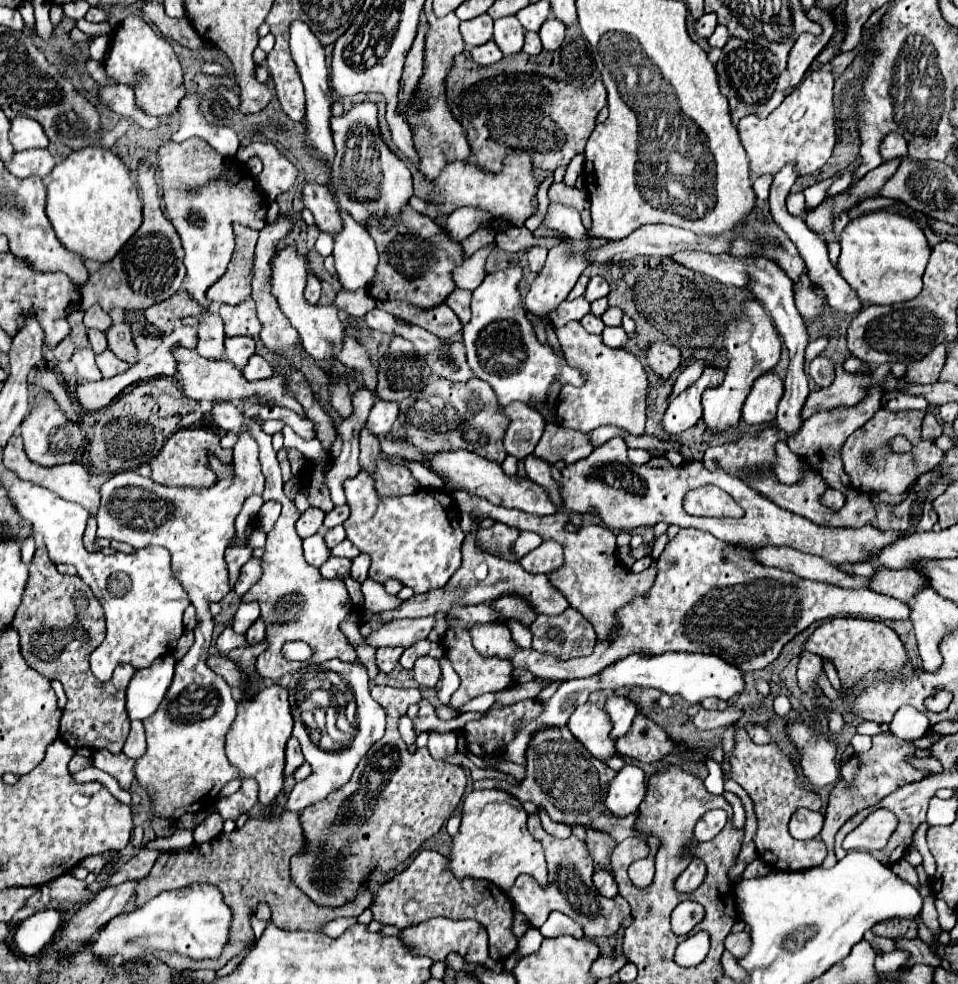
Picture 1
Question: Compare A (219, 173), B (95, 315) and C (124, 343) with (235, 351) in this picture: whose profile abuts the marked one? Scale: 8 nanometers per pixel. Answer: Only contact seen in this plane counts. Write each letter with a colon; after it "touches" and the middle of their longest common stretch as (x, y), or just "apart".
A: touches (223, 348)
B: apart
C: apart

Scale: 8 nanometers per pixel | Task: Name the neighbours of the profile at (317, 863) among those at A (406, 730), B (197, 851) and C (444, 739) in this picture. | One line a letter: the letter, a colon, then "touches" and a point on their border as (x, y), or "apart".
A: touches (399, 732)
B: touches (302, 889)
C: touches (436, 759)

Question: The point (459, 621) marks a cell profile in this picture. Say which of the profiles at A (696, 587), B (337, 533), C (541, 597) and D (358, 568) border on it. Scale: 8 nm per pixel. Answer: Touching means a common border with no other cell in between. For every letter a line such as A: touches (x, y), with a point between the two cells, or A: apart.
A: touches (510, 661)
B: apart
C: touches (468, 604)
D: apart

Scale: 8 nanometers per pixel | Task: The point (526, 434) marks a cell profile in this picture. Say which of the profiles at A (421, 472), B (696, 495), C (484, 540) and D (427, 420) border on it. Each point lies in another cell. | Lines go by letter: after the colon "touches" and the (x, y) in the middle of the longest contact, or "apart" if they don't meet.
A: apart
B: apart
C: apart
D: touches (506, 430)

